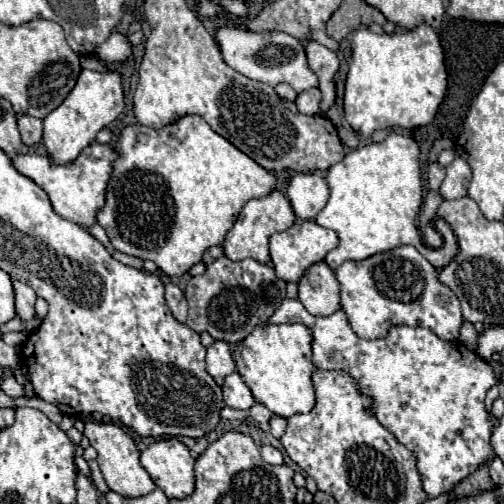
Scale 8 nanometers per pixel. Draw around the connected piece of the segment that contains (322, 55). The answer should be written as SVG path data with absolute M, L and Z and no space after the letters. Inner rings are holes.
M310 40L306 44L306 56L312 72L318 76L318 88L322 92L320 100L320 114L326 114L334 104L334 74L338 72L338 56L336 52L328 50L326 46Z

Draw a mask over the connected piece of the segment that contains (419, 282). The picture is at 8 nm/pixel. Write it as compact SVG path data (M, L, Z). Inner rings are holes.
M398 246L394 250L374 254L360 262L348 260L336 270L336 278L340 282L342 310L346 312L352 330L360 338L380 338L388 332L390 326L408 324L408 326L430 328L442 340L458 340L458 330L464 322L460 314L460 302L456 294L438 280L436 268L414 246Z

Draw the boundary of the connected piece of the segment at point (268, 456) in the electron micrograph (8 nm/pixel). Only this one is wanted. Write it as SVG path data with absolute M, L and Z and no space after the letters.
M262 446L260 450L262 450L262 458L264 458L266 464L282 464L282 462L284 462L284 460L282 460L282 454L280 454L276 448L272 448L272 446Z

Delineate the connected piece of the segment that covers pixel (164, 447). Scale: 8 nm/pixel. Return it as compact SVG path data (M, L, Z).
M180 440L150 444L140 452L140 464L168 498L186 498L194 492L194 458Z

